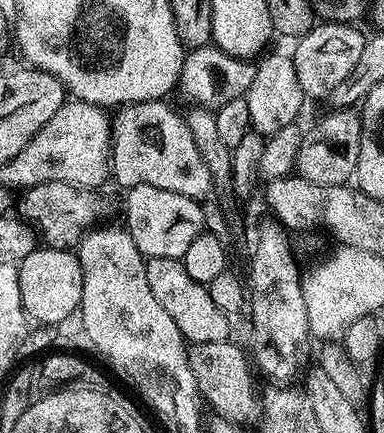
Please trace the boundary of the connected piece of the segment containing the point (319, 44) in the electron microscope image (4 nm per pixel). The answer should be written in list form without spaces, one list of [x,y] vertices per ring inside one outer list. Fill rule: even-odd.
[[[322,22],[297,39],[298,47],[292,50],[292,57],[300,88],[307,99],[326,98],[337,86],[345,87],[349,83],[368,39],[358,29],[357,25],[345,22]]]

